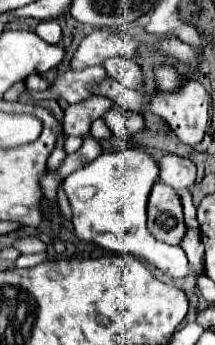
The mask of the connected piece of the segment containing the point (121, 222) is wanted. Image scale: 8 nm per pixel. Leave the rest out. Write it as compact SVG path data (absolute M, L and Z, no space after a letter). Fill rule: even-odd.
M138 148L100 154L84 168L72 172L64 180L64 190L70 198L74 212L74 234L84 242L102 246L104 250L134 254L146 260L150 266L158 268L168 278L196 276L180 246L168 246L156 240L146 228L146 202L150 188L156 180L156 160Z

